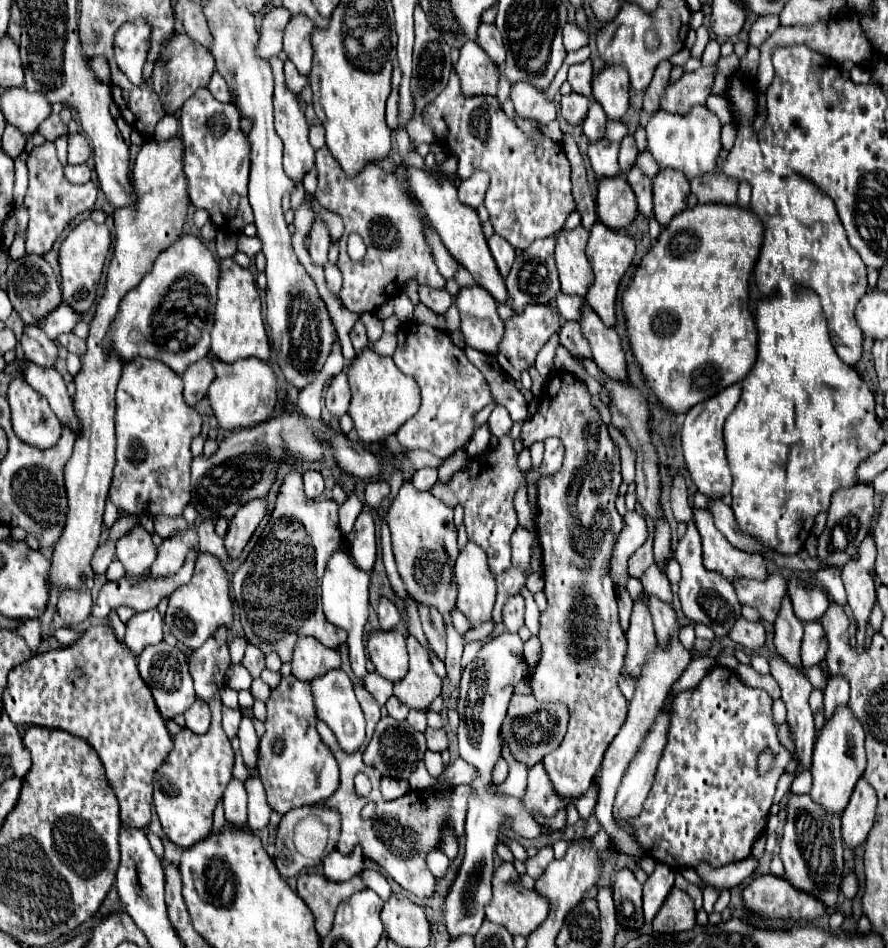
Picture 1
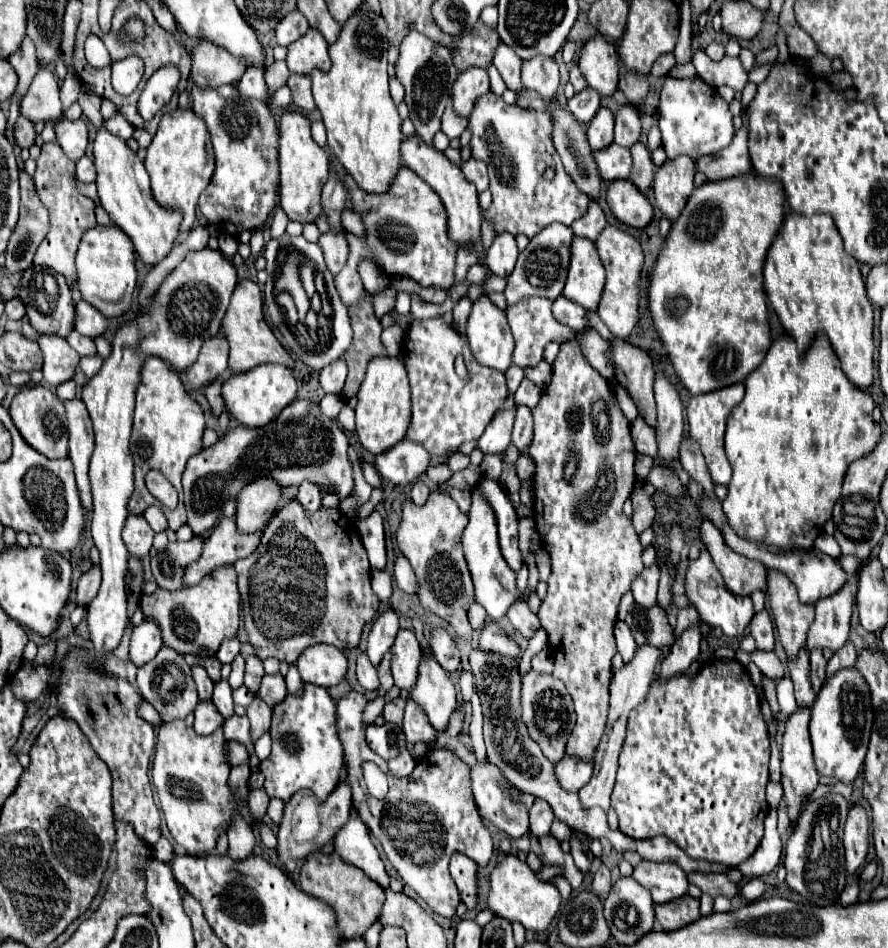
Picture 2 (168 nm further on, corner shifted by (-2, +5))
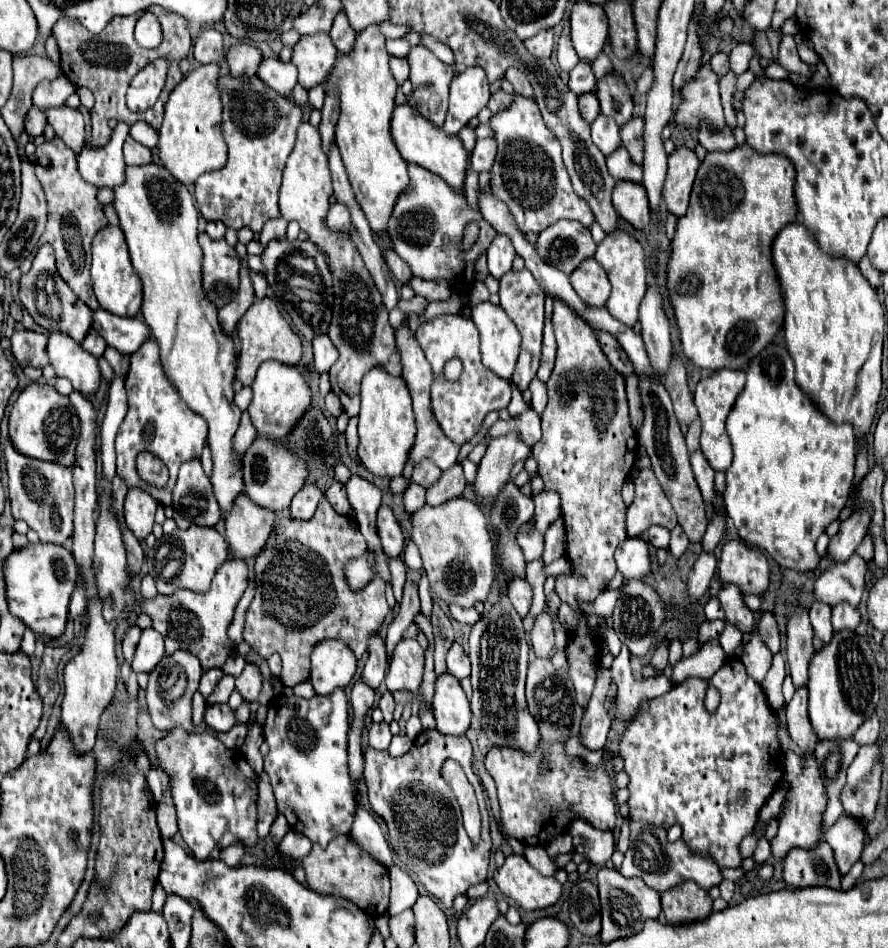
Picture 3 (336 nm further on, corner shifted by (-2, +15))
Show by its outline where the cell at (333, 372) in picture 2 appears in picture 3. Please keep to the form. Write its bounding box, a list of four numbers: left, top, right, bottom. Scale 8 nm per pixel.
[313,334,337,372]

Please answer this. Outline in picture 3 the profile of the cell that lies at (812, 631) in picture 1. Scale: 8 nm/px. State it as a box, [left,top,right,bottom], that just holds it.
[815,554,867,606]

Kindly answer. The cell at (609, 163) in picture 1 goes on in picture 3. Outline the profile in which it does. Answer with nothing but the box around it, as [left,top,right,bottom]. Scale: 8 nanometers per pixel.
[607,148,642,184]

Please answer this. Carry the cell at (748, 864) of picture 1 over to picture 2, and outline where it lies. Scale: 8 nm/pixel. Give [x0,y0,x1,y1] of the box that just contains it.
[737,808,783,878]

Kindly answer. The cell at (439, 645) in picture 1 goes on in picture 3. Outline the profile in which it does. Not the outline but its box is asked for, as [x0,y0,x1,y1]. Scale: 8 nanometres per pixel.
[447,642,471,680]

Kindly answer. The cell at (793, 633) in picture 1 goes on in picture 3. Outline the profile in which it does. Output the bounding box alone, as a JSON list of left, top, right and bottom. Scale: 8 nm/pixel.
[785,688,819,752]

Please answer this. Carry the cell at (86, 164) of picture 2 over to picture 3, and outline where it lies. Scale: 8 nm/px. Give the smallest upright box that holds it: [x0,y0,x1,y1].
[77,122,129,188]

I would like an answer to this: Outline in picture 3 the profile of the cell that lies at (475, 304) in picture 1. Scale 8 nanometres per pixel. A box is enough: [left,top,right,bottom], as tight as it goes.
[471,302,521,380]

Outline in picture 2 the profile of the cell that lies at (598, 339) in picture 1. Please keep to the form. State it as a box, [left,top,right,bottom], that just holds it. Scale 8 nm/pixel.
[609,338,657,426]

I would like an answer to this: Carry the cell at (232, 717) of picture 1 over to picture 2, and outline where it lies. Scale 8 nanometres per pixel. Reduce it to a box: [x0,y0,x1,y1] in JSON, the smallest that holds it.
[213,680,235,718]

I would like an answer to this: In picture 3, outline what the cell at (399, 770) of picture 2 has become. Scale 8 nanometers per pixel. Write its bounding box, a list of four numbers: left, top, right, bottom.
[389,734,413,756]

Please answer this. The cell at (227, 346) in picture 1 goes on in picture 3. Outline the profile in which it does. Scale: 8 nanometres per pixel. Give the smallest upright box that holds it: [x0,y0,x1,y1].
[237,298,301,386]

